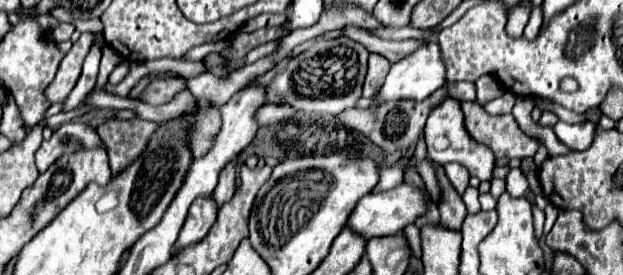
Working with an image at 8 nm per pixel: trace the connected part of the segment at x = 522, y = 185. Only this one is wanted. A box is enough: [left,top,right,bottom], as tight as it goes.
[505,168,529,198]

